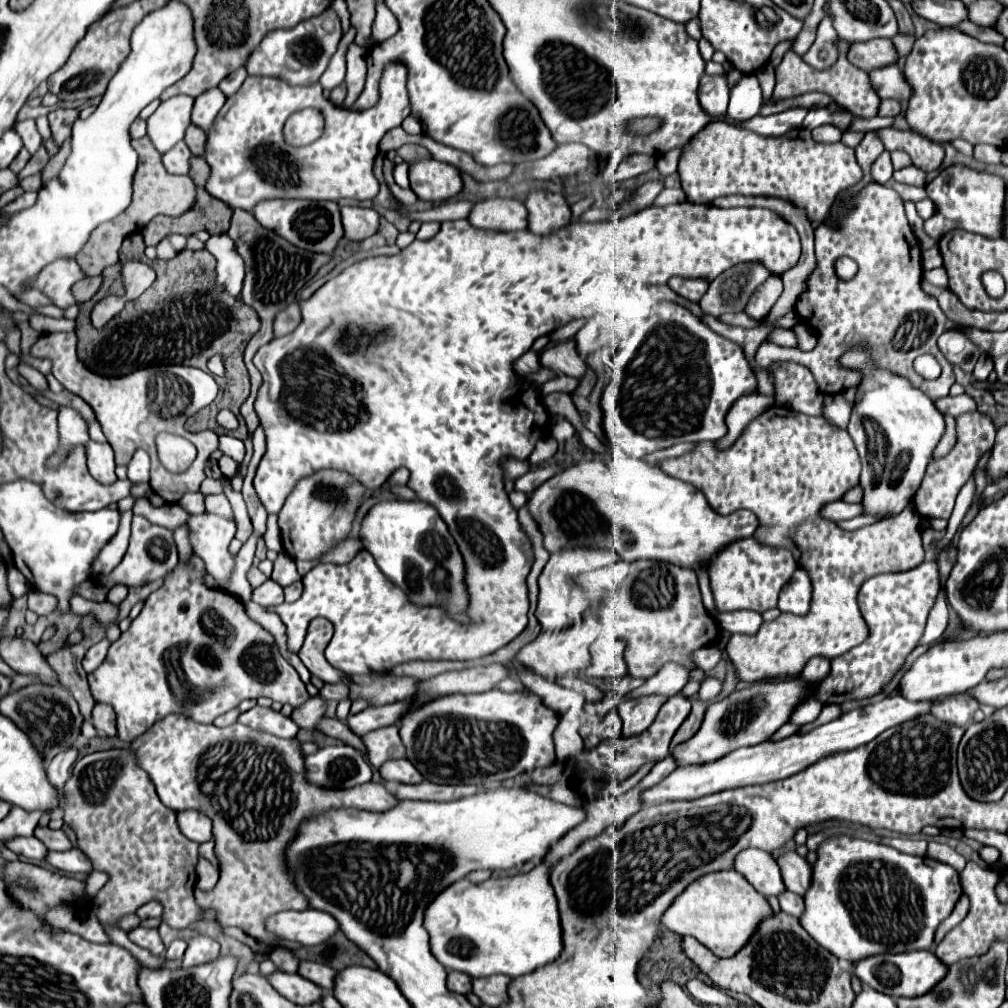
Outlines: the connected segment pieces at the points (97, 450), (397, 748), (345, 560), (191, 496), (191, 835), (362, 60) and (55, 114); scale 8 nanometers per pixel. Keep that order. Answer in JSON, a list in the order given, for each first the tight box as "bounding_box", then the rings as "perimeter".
[{"bounding_box":[86,439,116,483],"perimeter":[[[90,439],[86,445],[86,457],[88,457],[88,469],[96,481],[100,483],[116,481],[114,453],[110,443],[98,443]]]},{"bounding_box":[362,725,406,769],"perimeter":[[[396,725],[376,729],[376,731],[368,733],[366,737],[362,737],[362,741],[368,751],[368,761],[376,769],[380,769],[390,759],[404,759],[406,757],[406,747],[400,741]]]},{"bounding_box":[324,539,362,565],"perimeter":[[[348,539],[342,547],[338,547],[338,549],[332,551],[332,553],[328,553],[328,555],[324,557],[324,561],[338,565],[348,564],[362,549],[362,543],[360,543],[358,539]]]},{"bounding_box":[180,493,204,513],"perimeter":[[[186,493],[180,499],[180,507],[184,507],[188,513],[202,513],[204,511],[204,493]]]},{"bounding_box":[178,811,212,843],"perimeter":[[[180,811],[178,827],[190,841],[206,843],[212,839],[212,823],[200,811]]]},{"bounding_box":[344,43,366,107],"perimeter":[[[352,43],[348,47],[348,53],[346,53],[346,63],[348,63],[348,71],[346,71],[348,97],[344,101],[344,107],[350,107],[364,89],[364,81],[366,81],[366,49]]]},{"bounding_box":[48,107,80,147],"perimeter":[[[60,107],[48,115],[50,129],[52,129],[52,141],[56,143],[56,147],[62,147],[62,143],[70,137],[72,125],[78,117],[80,117],[78,109],[66,109],[66,107]]]}]

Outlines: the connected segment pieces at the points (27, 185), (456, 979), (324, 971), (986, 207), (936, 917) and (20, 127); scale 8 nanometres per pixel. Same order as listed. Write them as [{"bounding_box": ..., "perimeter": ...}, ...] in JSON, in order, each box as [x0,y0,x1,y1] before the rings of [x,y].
[{"bounding_box":[20,171,42,191],"perimeter":[[[42,171],[36,175],[29,176],[20,181],[20,186],[24,191],[38,191],[42,186]]]},{"bounding_box":[448,971,472,995],"perimeter":[[[450,971],[448,973],[448,989],[452,989],[454,993],[468,995],[468,993],[472,993],[472,977],[468,977],[466,973],[460,973],[460,971]]]},{"bounding_box":[298,961,336,991],"perimeter":[[[302,961],[298,973],[302,977],[306,977],[308,981],[320,985],[326,991],[334,991],[334,979],[336,979],[336,971],[330,965],[324,963],[314,963],[314,961]]]},{"bounding_box":[926,165,1006,240],"perimeter":[[[950,165],[926,185],[926,193],[936,203],[936,215],[926,220],[926,233],[930,237],[938,240],[948,229],[960,227],[988,239],[1004,239],[1006,183],[998,175],[976,171],[964,165]]]},{"bounding_box":[800,837,962,967],"perimeter":[[[832,837],[818,849],[818,861],[812,867],[812,887],[804,895],[806,911],[800,917],[802,927],[832,955],[854,967],[858,961],[882,953],[908,953],[934,949],[934,933],[938,925],[952,913],[962,895],[958,871],[946,863],[930,857],[916,857],[900,853],[892,847],[854,839]]]},{"bounding_box":[16,119,42,153],"perimeter":[[[32,119],[20,121],[20,123],[16,123],[16,131],[20,133],[20,137],[22,137],[22,141],[24,141],[24,147],[26,147],[30,153],[36,153],[36,149],[38,149],[40,143],[42,143],[42,137],[40,137],[40,133],[38,133],[38,129],[36,129],[36,123],[34,123]]]}]

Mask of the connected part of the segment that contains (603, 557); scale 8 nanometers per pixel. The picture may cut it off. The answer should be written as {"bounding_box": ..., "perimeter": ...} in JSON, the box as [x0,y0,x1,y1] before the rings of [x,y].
{"bounding_box":[536,549,618,631],"perimeter":[[[572,549],[572,553],[552,553],[550,561],[546,563],[542,575],[540,575],[540,599],[538,599],[538,609],[536,617],[542,625],[542,631],[562,631],[578,621],[582,621],[584,611],[588,609],[588,599],[580,587],[574,585],[572,577],[576,573],[586,573],[594,571],[596,567],[606,567],[610,563],[616,563],[618,557],[616,553],[608,553],[602,549]]]}

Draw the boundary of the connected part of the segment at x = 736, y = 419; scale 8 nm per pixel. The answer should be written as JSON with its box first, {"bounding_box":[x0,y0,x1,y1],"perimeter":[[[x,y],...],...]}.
{"bounding_box":[716,393,772,449],"perimeter":[[[760,393],[756,397],[740,397],[740,401],[736,401],[736,405],[732,405],[732,409],[728,411],[728,417],[726,417],[728,433],[720,441],[716,441],[716,447],[728,449],[740,437],[740,433],[746,429],[746,425],[752,419],[756,419],[760,413],[764,413],[770,403],[772,401]]]}

